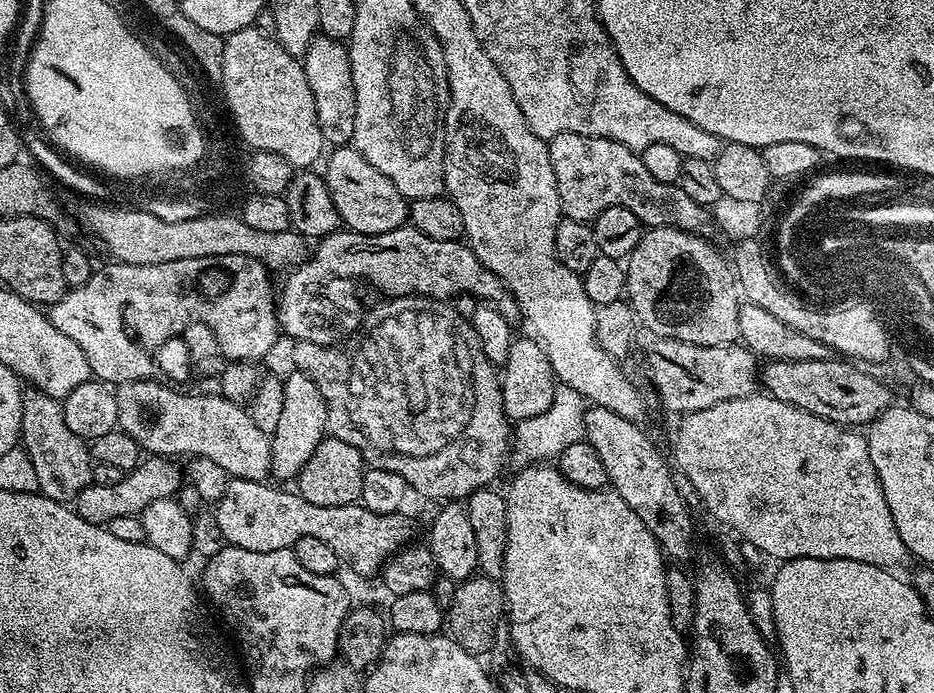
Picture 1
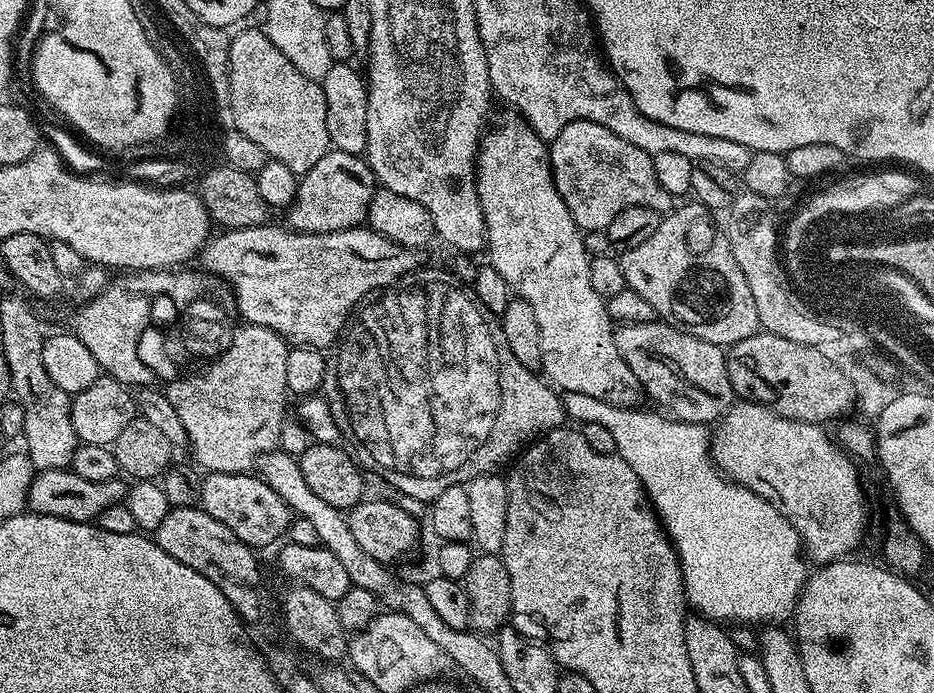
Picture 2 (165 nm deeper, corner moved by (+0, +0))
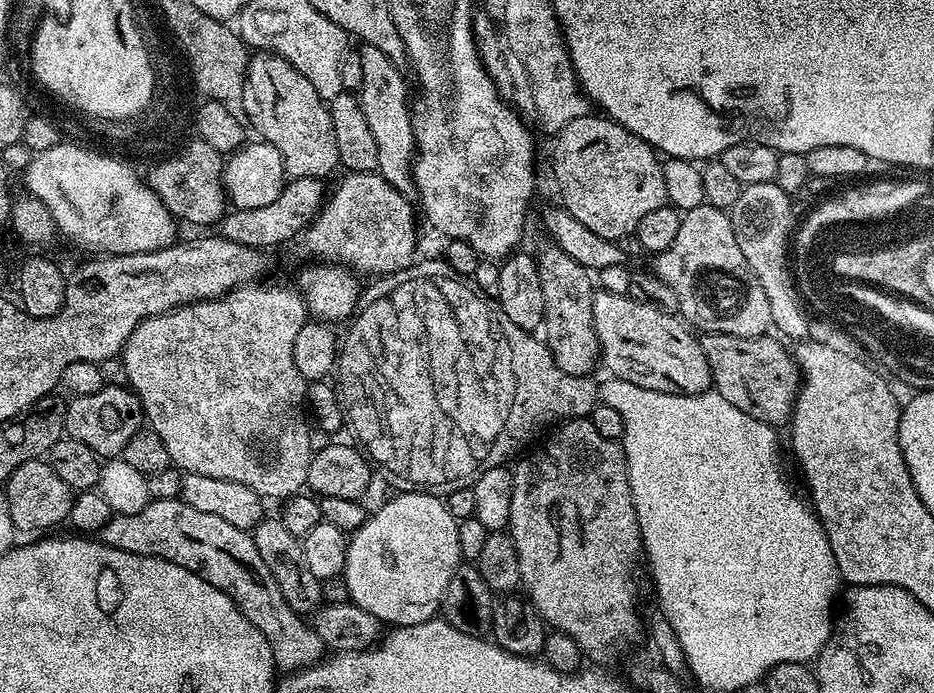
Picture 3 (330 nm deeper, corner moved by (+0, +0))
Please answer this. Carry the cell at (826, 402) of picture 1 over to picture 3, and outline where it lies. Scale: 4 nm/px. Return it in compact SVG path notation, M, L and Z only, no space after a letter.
M705 332L699 342L712 371L712 388L720 392L730 406L738 406L742 414L750 414L750 418L758 418L758 422L781 426L792 419L802 377L793 353L789 349L787 352L779 339L771 340L770 337L765 334L742 338L734 334Z

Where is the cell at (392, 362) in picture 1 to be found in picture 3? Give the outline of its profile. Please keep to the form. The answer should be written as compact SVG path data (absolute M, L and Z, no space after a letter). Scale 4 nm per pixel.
M421 259L418 262L418 270L428 270L428 274L426 274L428 278L426 280L412 280L410 286L398 288L398 292L396 292L396 296L400 296L398 298L400 302L404 302L404 304L414 302L414 306L418 306L416 312L364 312L358 314L351 317L350 323L347 325L347 327L349 326L348 333L345 336L343 333L338 344L338 359L334 376L335 379L340 379L338 395L343 407L343 419L349 425L352 423L352 428L356 431L357 438L360 439L358 441L359 447L363 449L369 461L381 473L387 474L389 489L395 490L397 493L429 492L432 496L446 498L454 490L470 488L479 476L486 474L486 470L499 468L508 462L504 460L510 459L539 428L544 428L547 424L556 426L565 420L588 418L592 408L598 403L598 384L595 379L592 381L591 375L575 376L560 369L556 365L548 345L539 335L522 330L522 326L510 322L510 318L506 318L506 314L501 309L496 312L488 312L488 308L484 308L482 302L478 302L470 292L466 292L466 285L469 283L467 279L460 284L458 312L450 312L448 304L446 304L446 296L442 296L442 292L446 288L450 288L448 284L452 284L452 282L448 282L448 278L440 280L442 274L446 274L450 269L450 265L445 263L443 259Z

